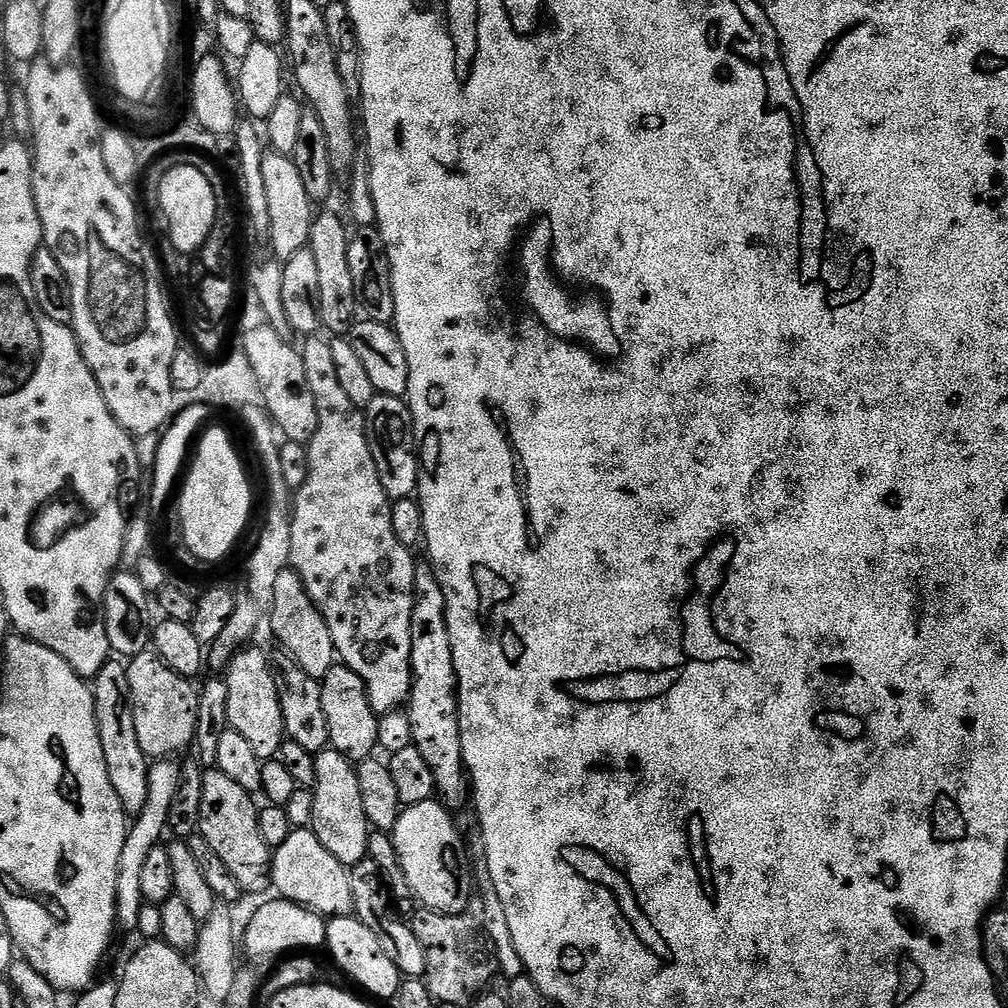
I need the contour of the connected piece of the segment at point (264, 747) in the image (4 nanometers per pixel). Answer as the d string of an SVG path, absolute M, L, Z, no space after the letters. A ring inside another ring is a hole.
M245 646L233 656L223 677L226 686L226 714L228 727L234 729L246 742L250 742L254 754L262 762L268 762L279 753L286 739L281 706L276 693L276 678L269 657L260 648Z

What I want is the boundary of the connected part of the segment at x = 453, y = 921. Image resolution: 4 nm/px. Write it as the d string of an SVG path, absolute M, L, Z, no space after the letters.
M421 907L410 917L410 923L418 942L422 942L426 954L426 970L423 974L423 981L428 985L433 1001L440 1004L464 1004L471 1005L477 996L485 991L484 988L492 980L492 975L497 975L498 965L496 954L488 942L487 935L479 923L476 924L468 917L468 914L451 916L441 912L432 912L428 908Z

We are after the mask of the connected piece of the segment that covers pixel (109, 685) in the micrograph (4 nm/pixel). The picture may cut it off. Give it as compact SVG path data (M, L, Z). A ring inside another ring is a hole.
M109 659L91 681L90 687L96 711L96 729L102 742L102 754L106 758L106 770L110 774L110 786L114 786L114 794L118 794L118 802L122 802L125 813L135 818L146 804L150 760L138 746L134 734L132 706L128 703L130 682L127 667L119 659Z

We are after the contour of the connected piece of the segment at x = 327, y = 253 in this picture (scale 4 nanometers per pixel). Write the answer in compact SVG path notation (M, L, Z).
M324 212L315 217L310 230L307 248L314 254L315 265L318 266L318 310L320 311L321 325L327 327L334 336L347 335L349 328L358 319L358 305L354 294L354 282L350 278L350 262L346 262L346 250L348 249L349 229L344 229L344 224L332 212Z

